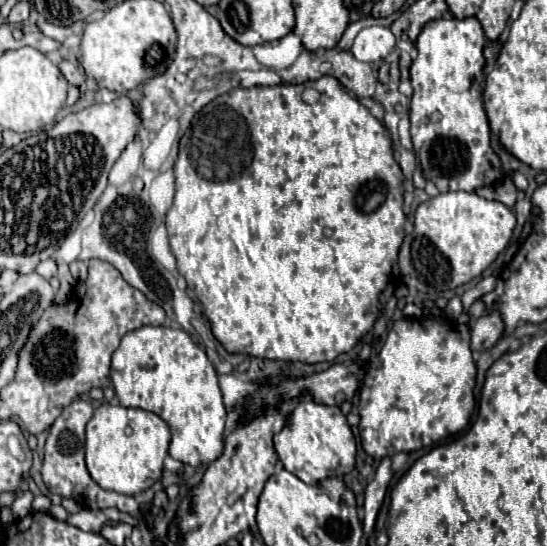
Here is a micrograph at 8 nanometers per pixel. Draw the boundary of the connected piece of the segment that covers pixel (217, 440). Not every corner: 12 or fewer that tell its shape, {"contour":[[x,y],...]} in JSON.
{"contour":[[140,326],[112,354],[122,406],[170,426],[174,460],[222,454],[226,408],[182,328]]}

